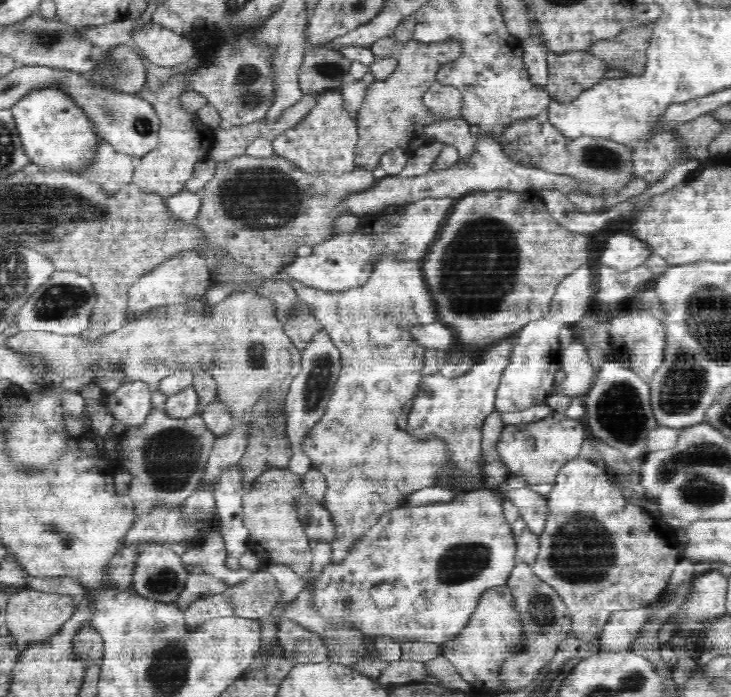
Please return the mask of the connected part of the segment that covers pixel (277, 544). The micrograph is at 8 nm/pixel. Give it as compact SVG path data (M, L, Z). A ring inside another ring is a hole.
M274 469L262 474L257 487L243 498L243 521L248 529L250 548L257 552L264 563L286 565L298 574L310 570L312 543L306 537L294 509L294 498L302 490L303 476Z

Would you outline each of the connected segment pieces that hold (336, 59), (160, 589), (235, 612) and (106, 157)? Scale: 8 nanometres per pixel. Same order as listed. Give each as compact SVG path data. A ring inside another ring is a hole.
M325 46L308 51L299 72L303 94L338 90L350 70L350 61Z
M152 540L136 547L134 568L132 568L132 583L130 585L136 595L156 602L174 603L176 596L184 590L184 584L186 584L188 576L188 572L180 562L180 555L168 544Z
M266 568L250 570L248 580L227 586L220 594L230 603L232 616L257 621L270 616L282 595L274 574Z
M102 140L97 150L97 161L87 172L99 180L107 192L116 192L124 184L133 182L137 159L131 155L118 153L117 150Z

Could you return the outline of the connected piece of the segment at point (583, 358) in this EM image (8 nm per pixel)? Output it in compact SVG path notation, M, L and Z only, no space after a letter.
M575 340L567 348L560 350L561 369L566 377L554 386L554 395L568 398L584 398L593 385L597 371L590 365L586 345Z

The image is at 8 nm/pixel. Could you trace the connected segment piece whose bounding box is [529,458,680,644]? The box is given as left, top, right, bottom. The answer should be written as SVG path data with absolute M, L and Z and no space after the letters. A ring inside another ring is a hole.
M576 458L576 460L566 463L558 479L556 479L550 496L547 496L548 508L550 508L550 510L548 510L544 530L542 530L542 534L539 534L539 552L536 556L536 560L529 564L534 571L534 575L552 586L567 604L571 616L570 631L578 638L579 643L582 642L582 644L590 644L590 642L596 642L596 640L601 639L605 624L608 622L608 618L610 618L612 612L646 606L651 603L656 604L664 588L666 588L669 583L672 568L674 568L676 562L680 560L680 556L678 556L680 552L678 552L678 538L676 538L676 532L672 532L672 528L670 528L668 524L664 524L660 518L658 518L658 520L656 520L656 518L652 520L650 514L642 512L642 510L640 510L638 506L634 506L634 504L628 504L628 500L622 496L622 492L618 490L618 488L612 486L609 478L610 477L606 474L606 470L599 468L596 462Z

